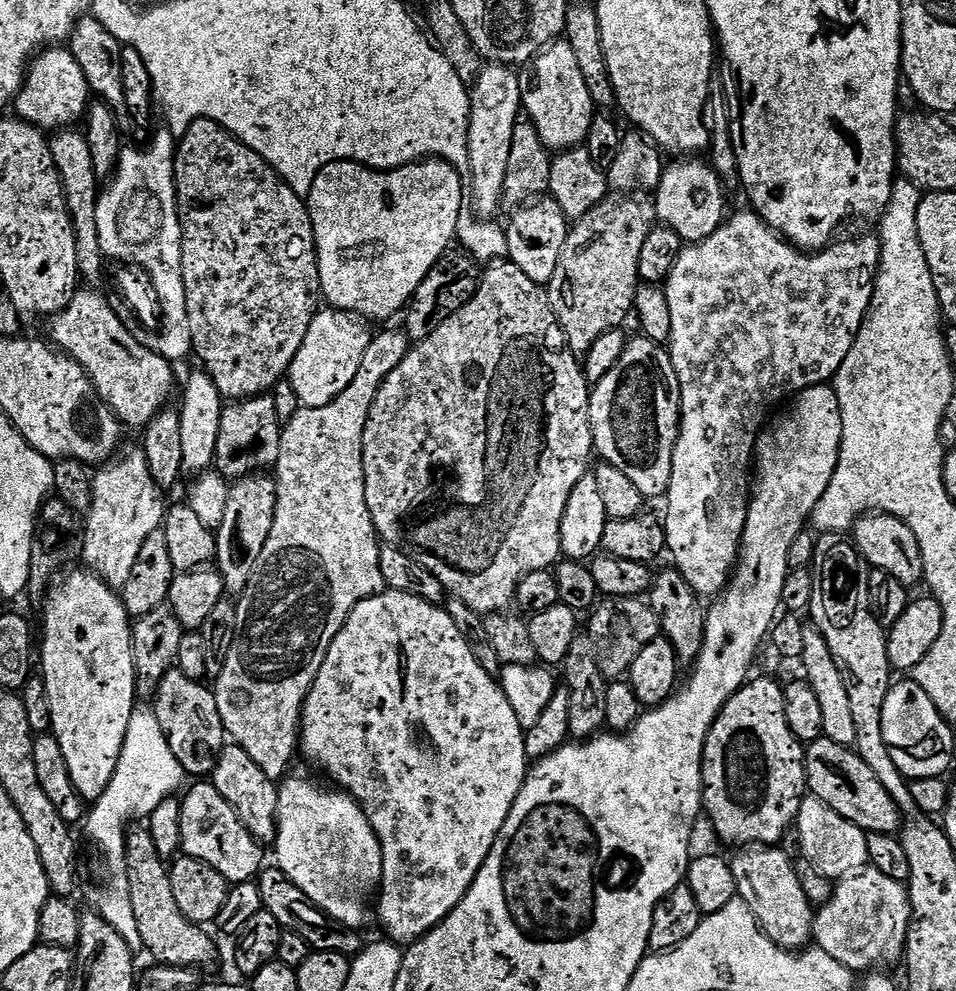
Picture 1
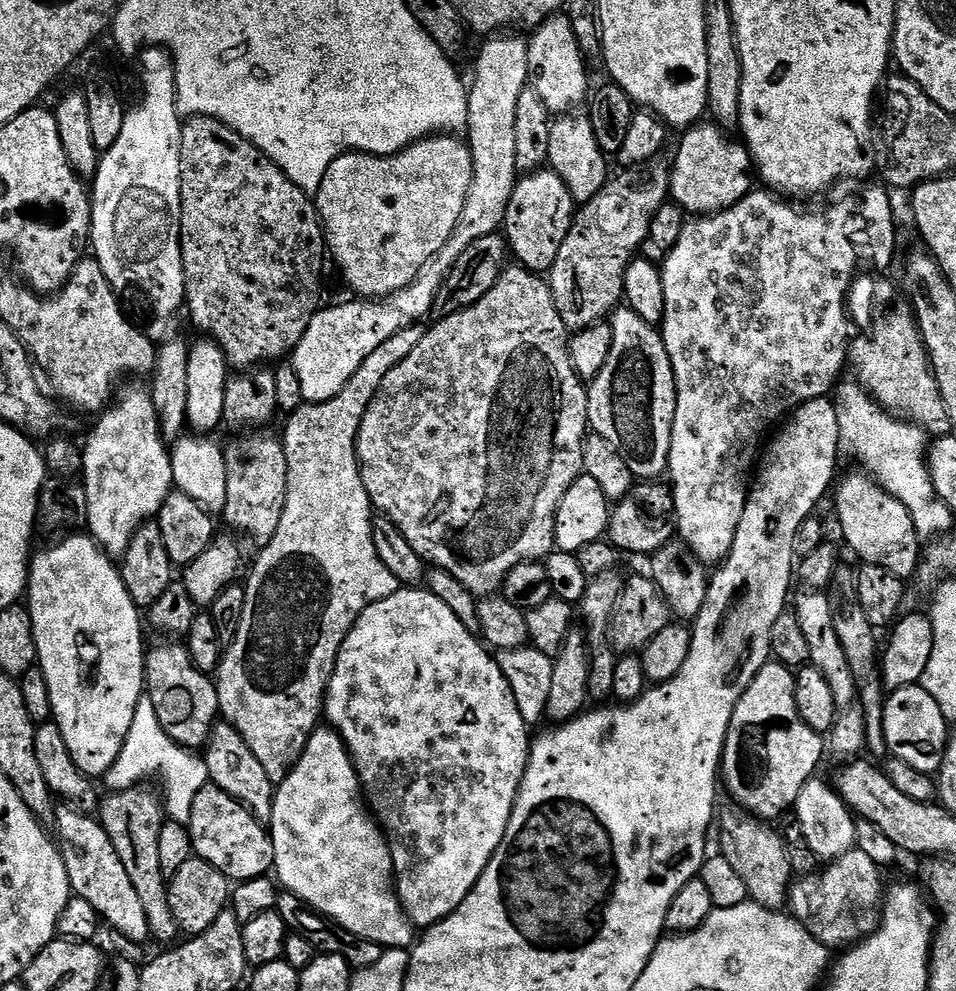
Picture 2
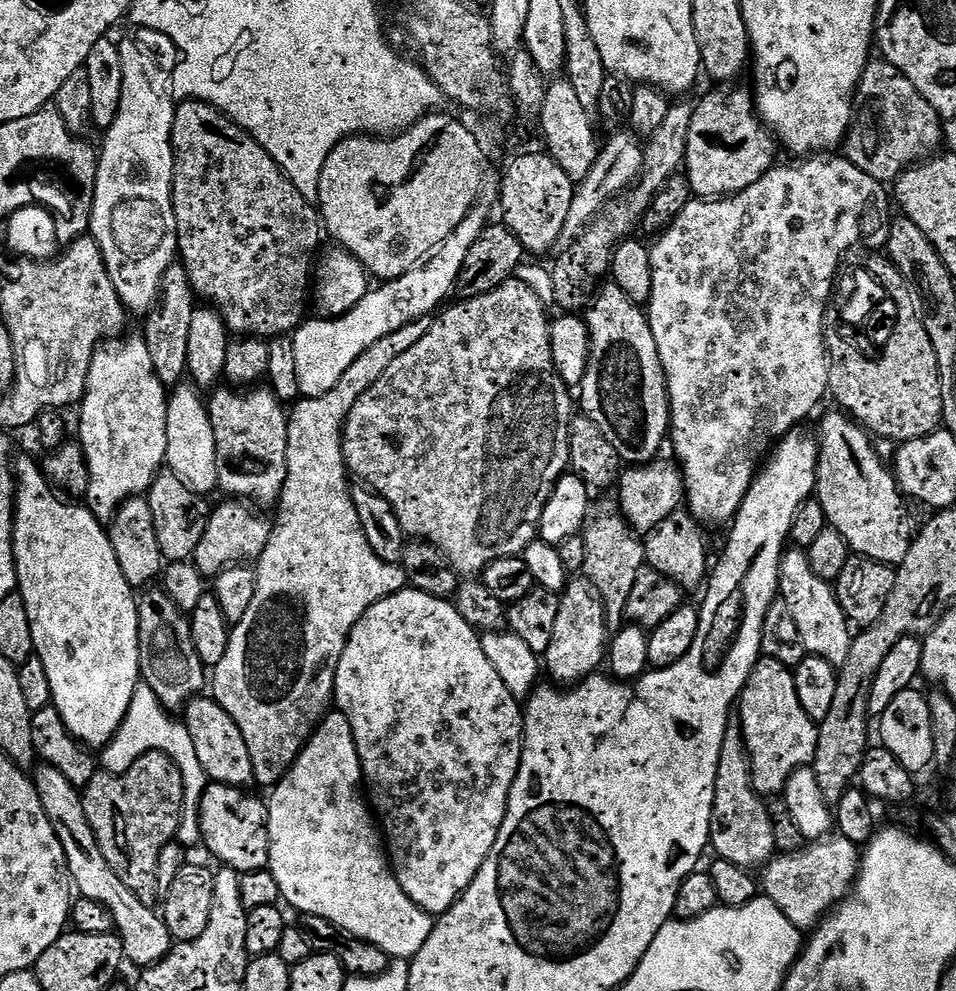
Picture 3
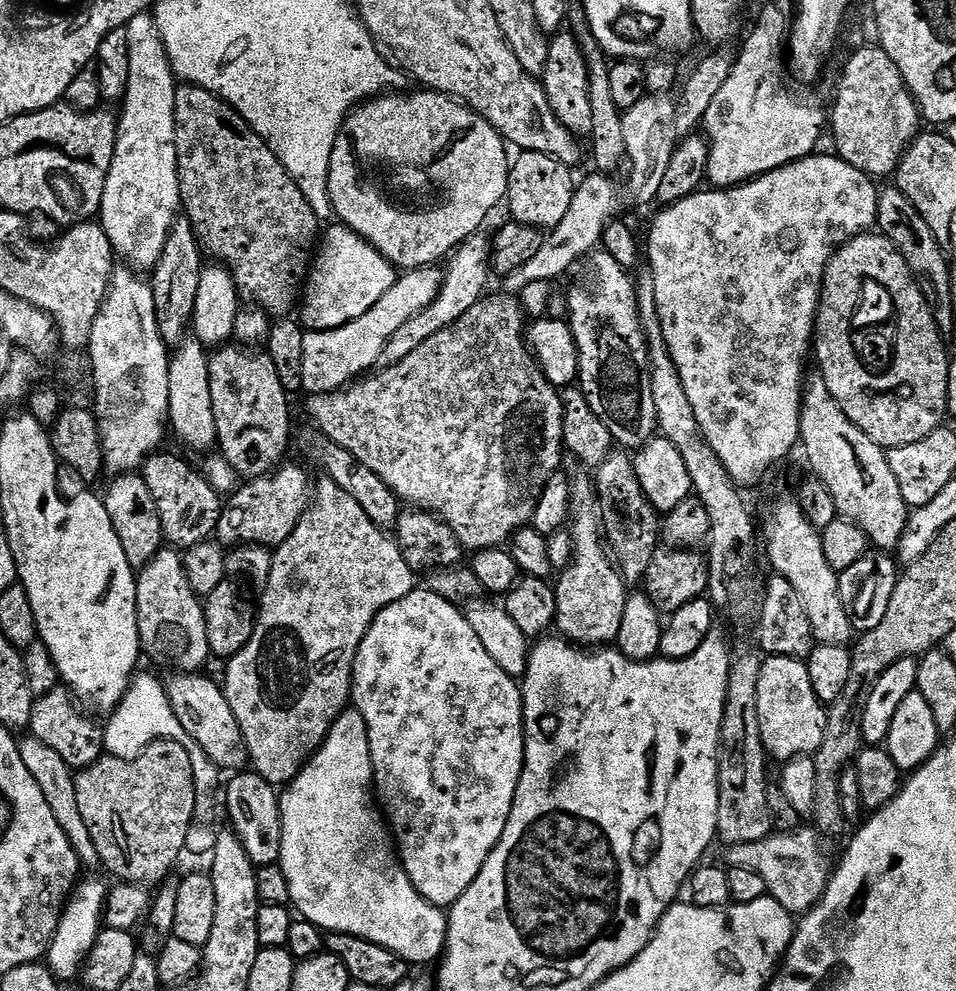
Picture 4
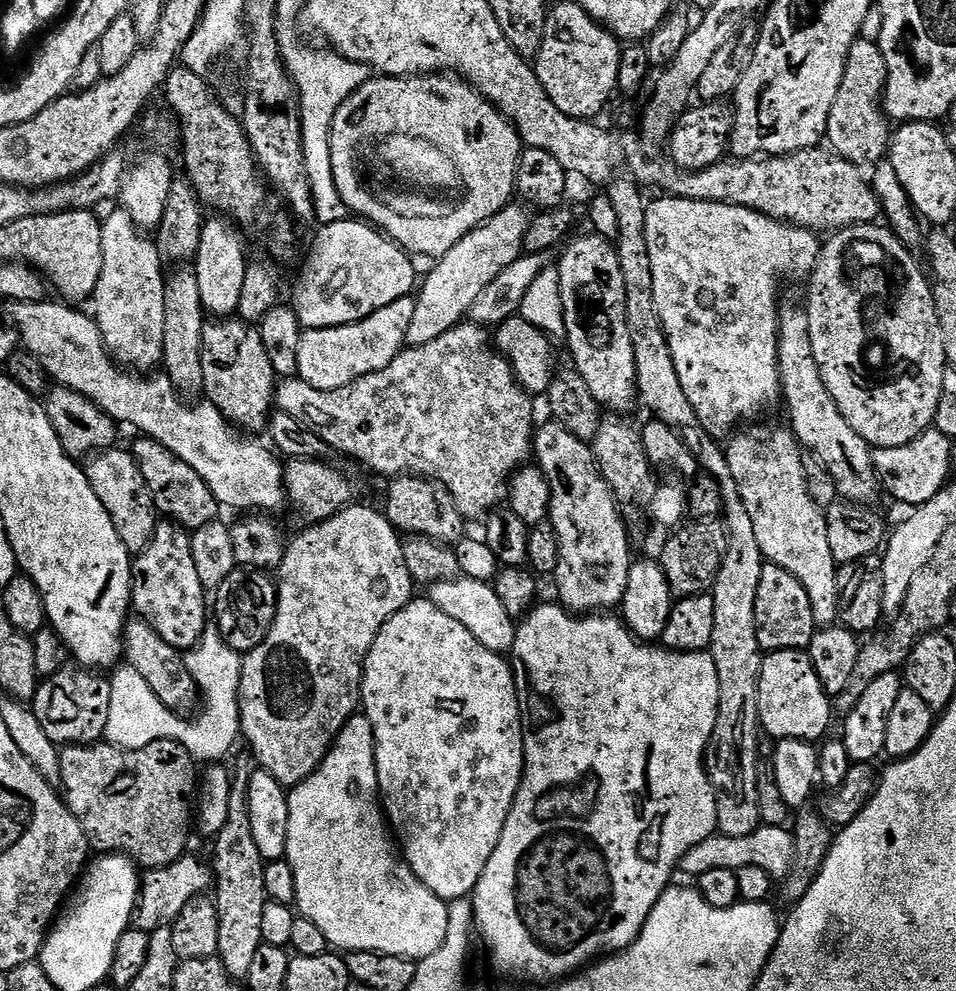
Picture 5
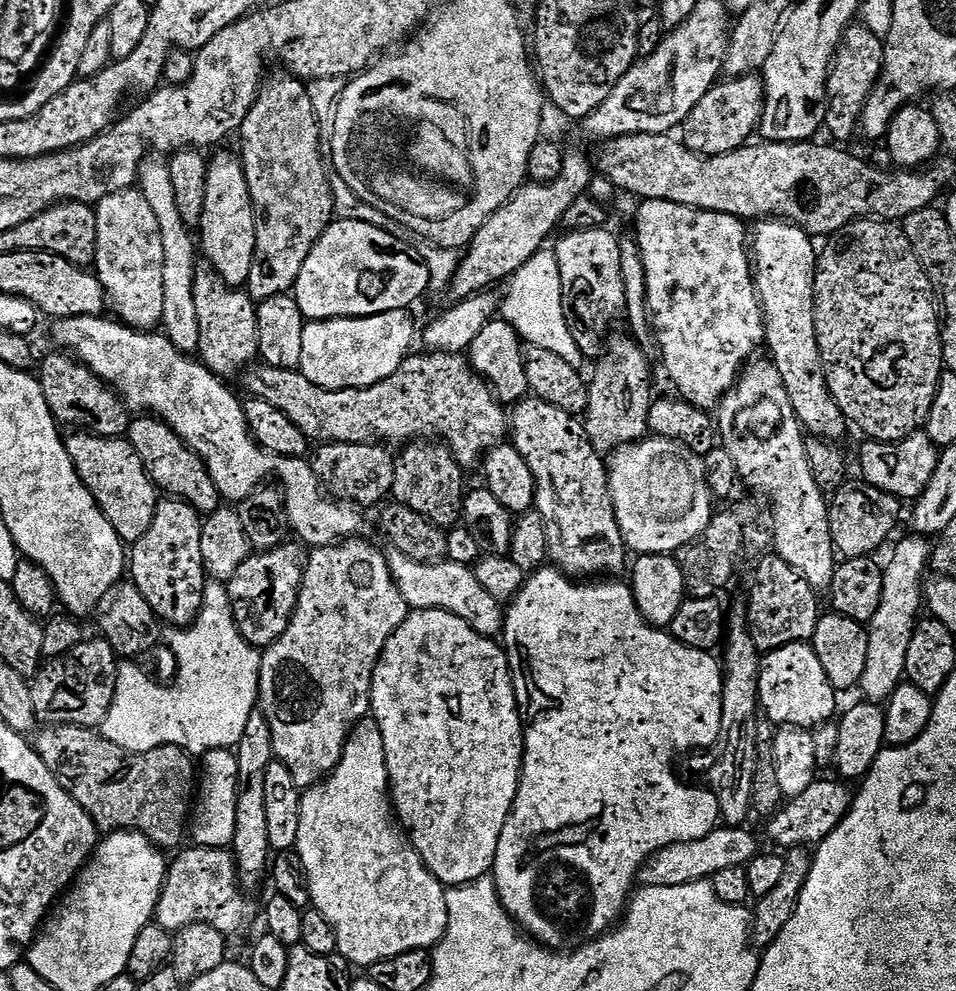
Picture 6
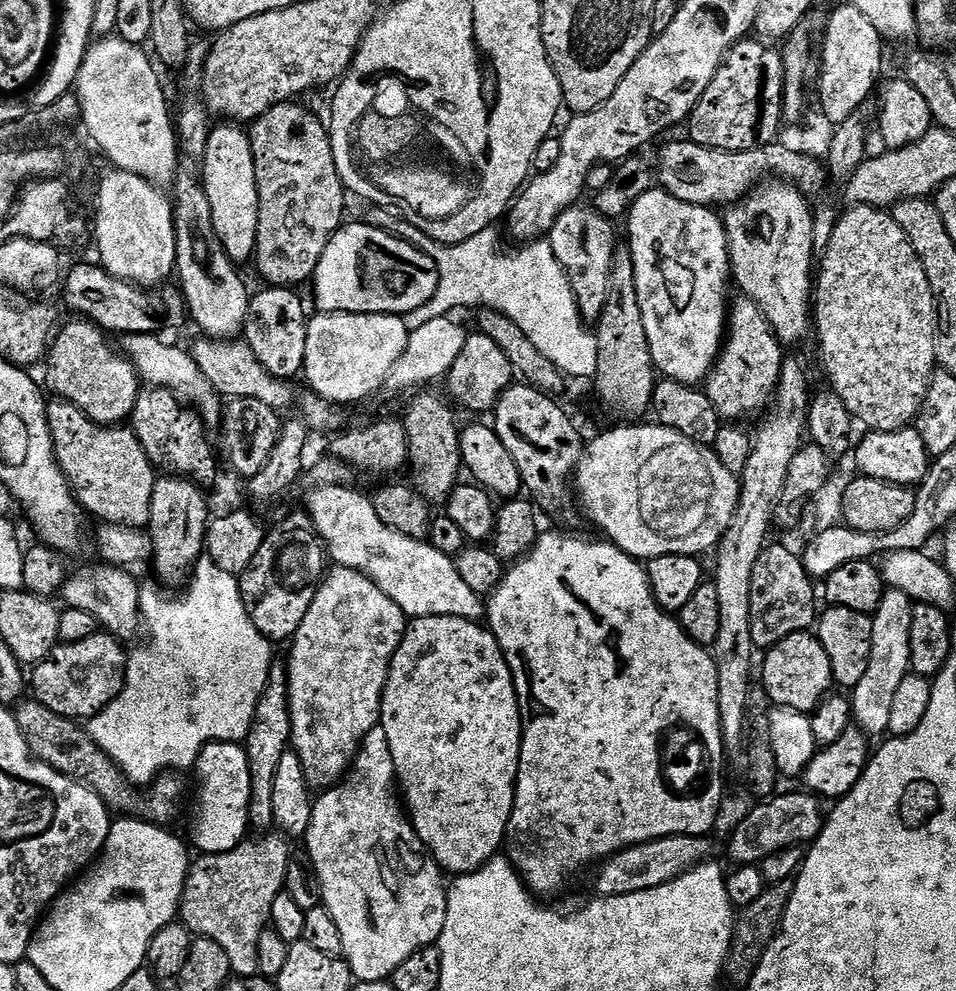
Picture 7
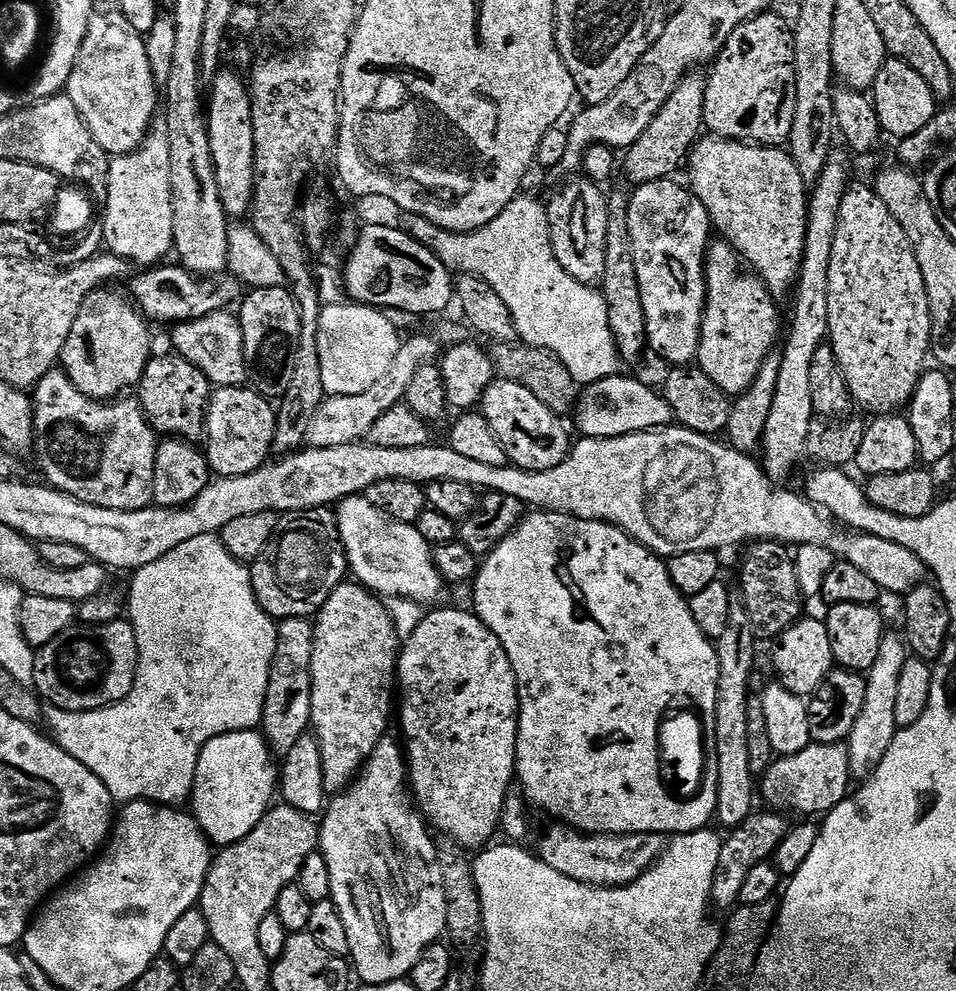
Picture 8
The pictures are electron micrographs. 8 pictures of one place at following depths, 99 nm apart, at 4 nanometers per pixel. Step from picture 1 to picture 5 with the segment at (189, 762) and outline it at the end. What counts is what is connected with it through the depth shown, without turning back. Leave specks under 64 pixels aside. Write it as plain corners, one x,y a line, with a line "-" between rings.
161,519
154,530
154,538
146,550
142,550
132,562
132,608
139,619
144,620
158,632
162,642
187,650
204,640
204,630
210,624
210,604
206,601
202,581
198,579
198,569
194,566
192,532
177,524
175,520

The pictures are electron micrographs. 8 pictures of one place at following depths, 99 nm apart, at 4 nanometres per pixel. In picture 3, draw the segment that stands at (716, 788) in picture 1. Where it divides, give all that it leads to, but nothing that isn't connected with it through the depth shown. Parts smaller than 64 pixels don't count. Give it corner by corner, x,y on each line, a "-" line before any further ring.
761,659
750,674
738,701
738,722
744,730
744,744
752,767
752,784
765,798
783,793
799,768
815,761
820,730
817,721
802,706
798,698
795,671
777,660

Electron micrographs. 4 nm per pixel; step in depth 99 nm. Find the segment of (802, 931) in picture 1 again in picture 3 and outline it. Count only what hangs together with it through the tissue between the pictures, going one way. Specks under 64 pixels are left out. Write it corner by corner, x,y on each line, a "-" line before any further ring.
736,722
729,723
722,742
710,848
713,853
716,851
719,859
729,860
749,870
763,869
778,852
772,815
768,813
765,797
752,784
752,767
748,761
748,748
744,744
744,730

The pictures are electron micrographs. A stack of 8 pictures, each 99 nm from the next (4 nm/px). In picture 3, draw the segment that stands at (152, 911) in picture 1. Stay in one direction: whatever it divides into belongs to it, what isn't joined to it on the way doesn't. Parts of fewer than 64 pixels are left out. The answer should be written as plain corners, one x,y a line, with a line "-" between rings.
148,752
142,758
138,758
138,762
134,762
134,766
130,766
130,770
125,772
110,772
107,770
101,771
88,783
88,787
83,789
84,809
86,810
86,818
90,822
90,826
94,830
94,834
100,843
102,854
106,854
106,862
110,862
110,866
118,874
118,878
122,878
122,882
126,882
126,886
134,895
143,897
144,892
157,891
160,888
160,883
156,875
158,874
158,854
162,854
162,850
167,844
173,843
177,839
176,832
181,831
180,817
184,814
184,805
186,797
184,795
184,778
180,772
180,766
176,761
165,752

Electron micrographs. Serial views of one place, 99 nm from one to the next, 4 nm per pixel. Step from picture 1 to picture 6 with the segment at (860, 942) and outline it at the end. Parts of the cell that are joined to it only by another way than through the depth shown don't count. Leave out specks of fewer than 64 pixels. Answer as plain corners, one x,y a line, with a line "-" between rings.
718,826
706,838
694,842
678,842
658,850
640,865
639,883
645,888
650,886
686,886
690,882
711,880
718,870
726,866
744,866
756,857
758,845
756,836
747,832
744,826

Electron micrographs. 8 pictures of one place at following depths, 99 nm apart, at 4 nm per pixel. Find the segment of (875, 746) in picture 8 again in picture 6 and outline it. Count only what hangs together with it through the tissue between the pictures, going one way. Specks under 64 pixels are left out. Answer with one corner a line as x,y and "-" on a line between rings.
911,534
896,544
888,564
883,565
884,585
882,586
882,602
874,618
869,620
868,657
866,670
862,670
859,691
864,691
863,699
868,702
884,702
894,694
894,690
905,679
906,650
910,646
910,638
914,634
922,613
922,589
926,583
924,568
930,564
930,544
923,535

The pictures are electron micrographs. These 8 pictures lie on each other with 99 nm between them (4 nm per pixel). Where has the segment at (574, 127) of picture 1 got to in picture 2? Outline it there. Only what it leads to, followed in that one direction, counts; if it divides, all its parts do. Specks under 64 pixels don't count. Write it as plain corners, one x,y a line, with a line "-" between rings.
567,15
549,16
531,33
528,40
528,82
552,114
568,114
585,103
590,87
588,68
584,63
586,57
578,38
574,38
574,28
570,26

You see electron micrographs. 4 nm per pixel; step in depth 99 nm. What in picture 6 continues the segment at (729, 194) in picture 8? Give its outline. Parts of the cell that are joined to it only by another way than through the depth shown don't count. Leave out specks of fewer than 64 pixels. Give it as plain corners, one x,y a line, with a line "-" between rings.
764,218
751,229
750,259
764,319
764,344
767,355
778,366
778,374
782,374
786,394
790,394
790,406
794,406
794,414
805,433
840,442
850,424
830,394
818,346
814,294
818,248
812,244
815,244
813,237
797,224

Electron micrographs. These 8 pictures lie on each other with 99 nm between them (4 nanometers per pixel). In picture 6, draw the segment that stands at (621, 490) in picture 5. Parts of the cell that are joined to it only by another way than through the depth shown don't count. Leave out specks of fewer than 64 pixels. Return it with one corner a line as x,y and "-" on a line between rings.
613,335
602,355
595,361
596,369
588,380
588,409
583,414
584,429
590,442
601,454
611,454
623,444
635,444
649,435
648,419
654,399
652,393
652,368
648,365
649,353
641,348
631,335

